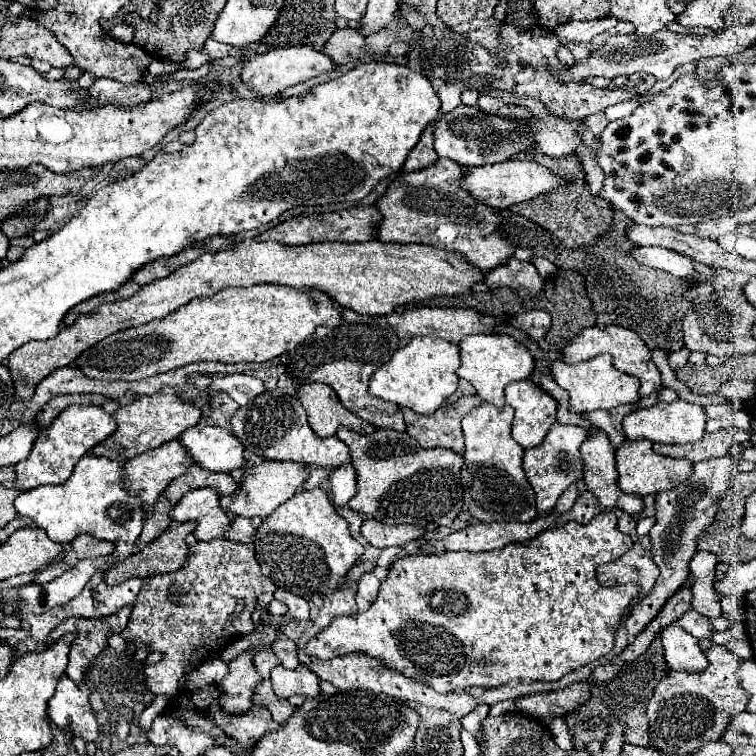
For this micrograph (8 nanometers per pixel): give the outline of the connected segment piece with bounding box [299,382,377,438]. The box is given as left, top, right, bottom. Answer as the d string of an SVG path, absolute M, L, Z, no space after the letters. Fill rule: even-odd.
M319 382L303 384L299 388L299 400L309 416L309 424L313 432L321 438L335 436L339 426L345 426L363 436L369 436L371 432L377 430L373 424L367 424L359 416L347 412L347 408L339 404L339 398L335 396L333 388L327 384L319 384Z

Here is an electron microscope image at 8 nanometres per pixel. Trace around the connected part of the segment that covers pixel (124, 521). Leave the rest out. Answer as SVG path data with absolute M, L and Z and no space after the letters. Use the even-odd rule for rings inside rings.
M85 454L71 478L61 486L37 486L15 498L15 510L19 516L31 518L39 528L47 532L53 542L71 542L77 534L91 534L99 540L113 544L133 544L141 534L143 506L141 502L123 492L121 488L121 464L103 456Z

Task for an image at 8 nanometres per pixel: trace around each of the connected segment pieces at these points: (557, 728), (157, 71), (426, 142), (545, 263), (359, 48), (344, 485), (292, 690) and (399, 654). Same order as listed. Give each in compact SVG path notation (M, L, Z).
M555 718L551 724L549 724L549 730L553 730L553 738L559 746L565 746L565 750L571 750L571 732L565 724L563 718Z
M151 60L151 64L149 64L149 72L153 74L153 76L161 76L161 74L169 74L169 72L175 72L175 70L179 70L181 66L179 64L173 64L173 62L167 62L167 60Z
M433 124L423 132L419 144L411 150L411 154L407 156L405 164L403 164L403 172L415 172L415 170L423 170L429 164L437 162L437 152L433 148Z
M533 258L533 264L535 264L535 268L537 268L539 276L543 276L543 278L549 278L549 276L555 272L555 266L553 266L549 260L543 260L543 258Z
M337 28L331 38L323 46L323 54L327 54L337 64L347 64L355 60L365 50L365 40L353 28Z
M353 466L337 468L331 474L331 490L333 490L335 506L345 506L351 500L351 496L357 492L355 490L355 470L353 470Z
M275 666L271 670L271 682L273 690L279 698L289 696L305 696L305 698L317 698L319 696L319 678L311 674L307 666L297 666L295 670L287 670L283 666Z
M599 512L599 516L595 516L595 520L591 520L589 524L579 524L579 522L569 522L561 528L551 528L541 532L533 542L527 544L507 544L503 550L489 550L489 552L449 552L449 554L433 554L433 556L425 556L425 554L417 554L417 556L405 556L399 558L391 564L391 570L387 574L387 578L381 582L379 588L379 596L377 600L371 604L369 610L365 612L357 612L353 616L337 616L333 618L333 622L321 630L319 634L315 634L307 644L305 644L305 652L311 656L317 656L319 660L331 660L337 656L345 656L345 654L367 654L373 656L375 660L379 660L381 664L385 664L387 668L391 668L393 672L399 672L403 676L409 676L417 682L427 684L429 688L433 688L439 694L447 694L447 692L455 692L459 688L467 688L467 686L483 686L483 688L497 688L497 686L505 686L511 684L515 680L543 680L543 682L551 682L551 680L559 680L561 676L565 676L567 672L573 672L605 654L611 652L613 648L613 636L615 636L615 628L619 628L621 618L625 614L625 608L629 606L629 602L633 602L639 596L639 588L637 584L625 584L625 586L601 586L595 578L595 568L599 564L605 562L613 562L619 556L623 556L629 548L633 546L633 540L623 534L617 528L617 518L613 512Z

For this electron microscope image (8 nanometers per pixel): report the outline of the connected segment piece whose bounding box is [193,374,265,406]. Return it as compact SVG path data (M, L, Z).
M227 374L227 376L195 376L195 386L211 392L227 392L237 404L245 406L257 394L261 394L263 382L249 374Z

